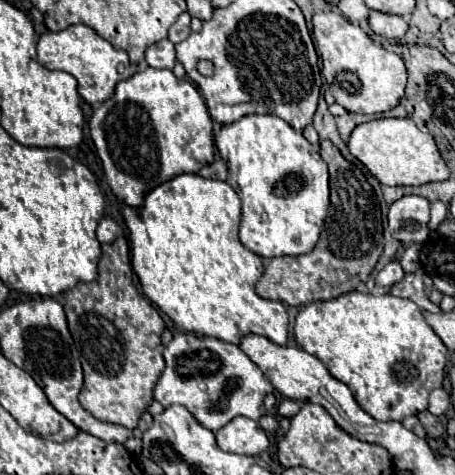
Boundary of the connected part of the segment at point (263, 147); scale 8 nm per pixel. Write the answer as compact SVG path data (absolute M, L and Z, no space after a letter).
M247 115L223 125L215 145L229 169L227 183L243 203L243 247L261 259L313 251L330 207L327 165L313 157L313 145L277 115Z

